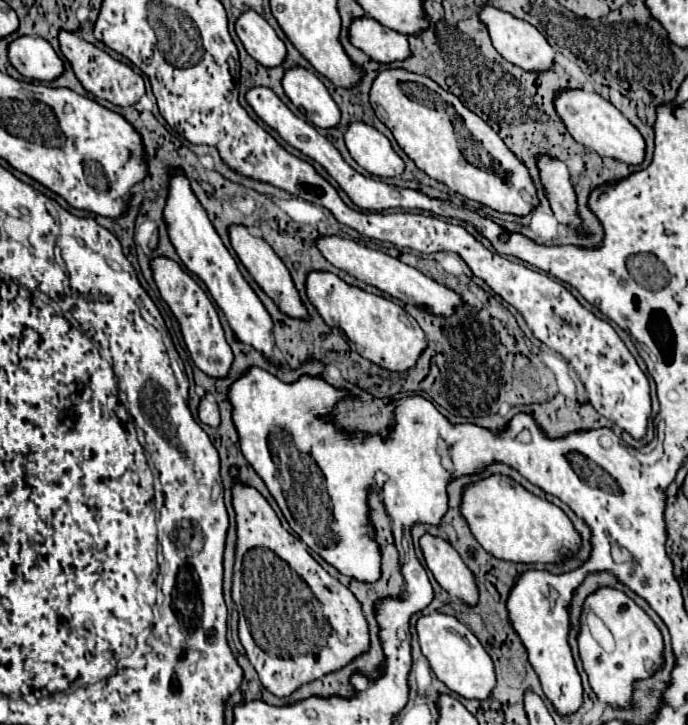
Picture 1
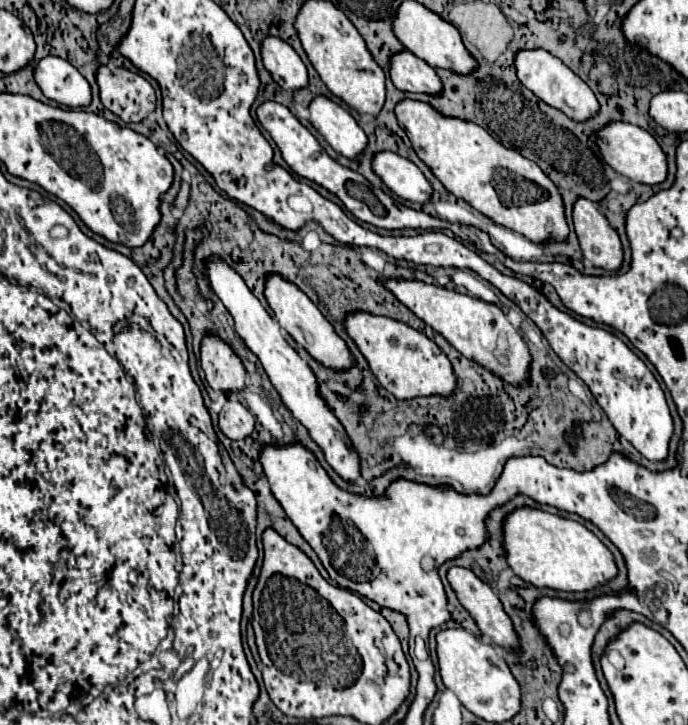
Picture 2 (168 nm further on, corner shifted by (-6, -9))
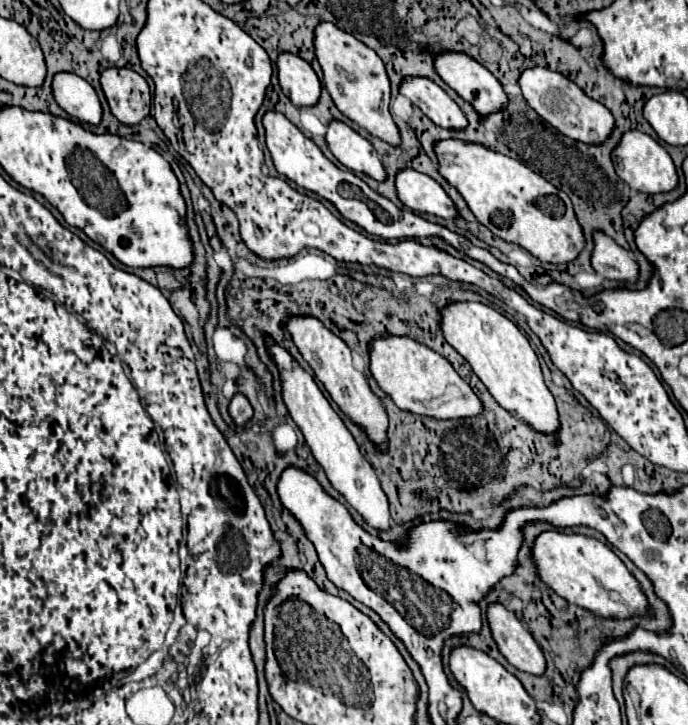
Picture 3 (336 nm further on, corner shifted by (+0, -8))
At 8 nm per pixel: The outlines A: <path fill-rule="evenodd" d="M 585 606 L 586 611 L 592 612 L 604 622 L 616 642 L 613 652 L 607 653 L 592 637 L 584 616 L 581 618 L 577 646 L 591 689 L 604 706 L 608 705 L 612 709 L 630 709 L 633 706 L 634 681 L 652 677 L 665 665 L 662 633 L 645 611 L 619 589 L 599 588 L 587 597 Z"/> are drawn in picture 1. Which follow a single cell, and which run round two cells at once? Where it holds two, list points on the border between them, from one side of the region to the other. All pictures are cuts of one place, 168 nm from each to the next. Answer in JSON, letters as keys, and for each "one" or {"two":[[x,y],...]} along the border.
{"A":"one"}

